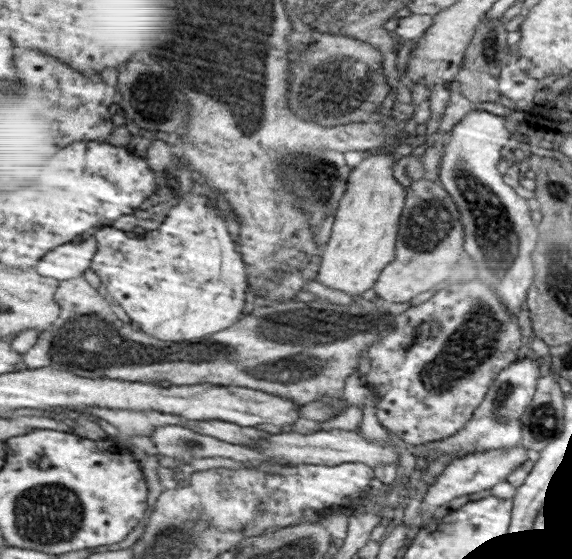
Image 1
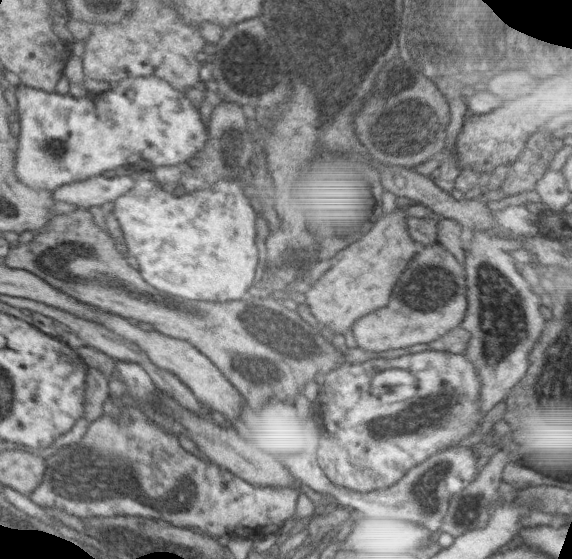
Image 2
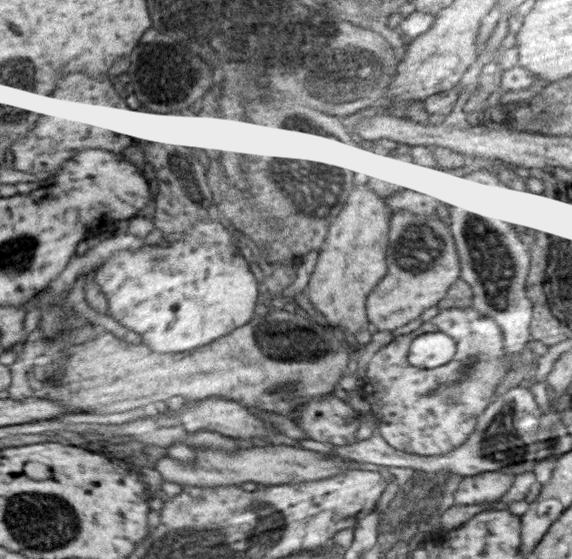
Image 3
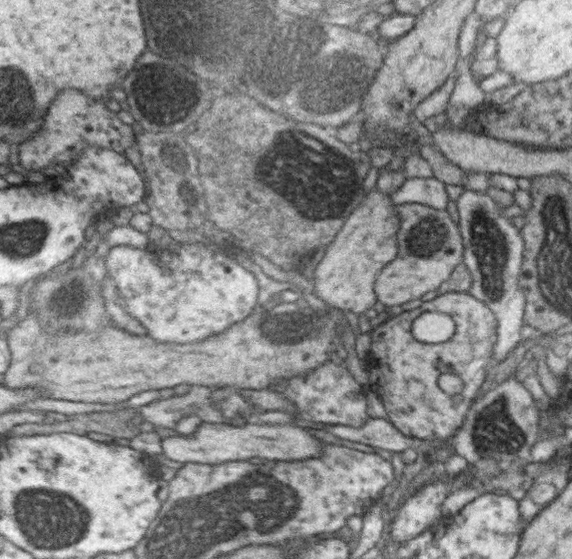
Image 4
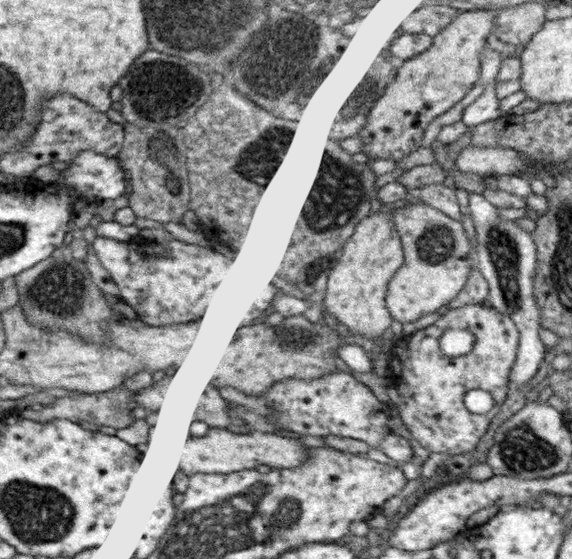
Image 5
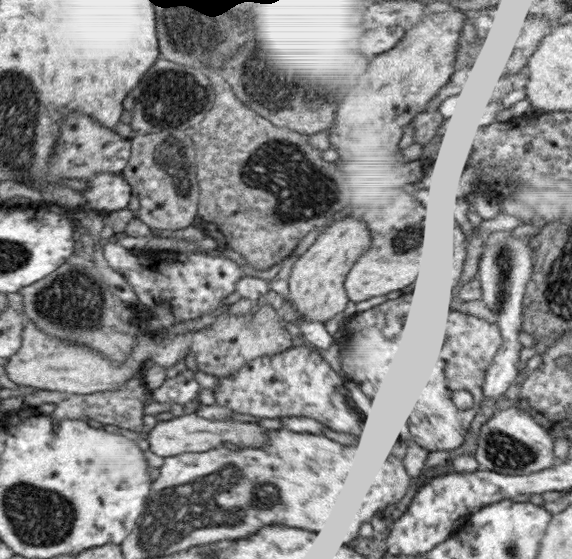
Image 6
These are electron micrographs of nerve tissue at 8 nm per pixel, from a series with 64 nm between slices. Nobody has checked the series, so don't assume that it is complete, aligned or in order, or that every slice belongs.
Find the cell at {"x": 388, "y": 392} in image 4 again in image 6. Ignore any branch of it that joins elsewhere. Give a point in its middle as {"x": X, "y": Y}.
{"x": 453, "y": 351}

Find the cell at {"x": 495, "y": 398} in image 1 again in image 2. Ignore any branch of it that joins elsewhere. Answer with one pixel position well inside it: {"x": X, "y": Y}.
{"x": 424, "y": 498}

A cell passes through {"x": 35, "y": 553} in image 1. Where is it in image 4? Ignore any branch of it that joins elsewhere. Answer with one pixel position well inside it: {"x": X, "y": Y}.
{"x": 6, "y": 557}

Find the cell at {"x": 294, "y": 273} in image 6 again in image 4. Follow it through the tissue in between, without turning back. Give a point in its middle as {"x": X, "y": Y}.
{"x": 368, "y": 244}

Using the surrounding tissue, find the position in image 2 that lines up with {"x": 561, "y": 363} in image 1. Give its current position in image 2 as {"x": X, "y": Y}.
{"x": 510, "y": 460}

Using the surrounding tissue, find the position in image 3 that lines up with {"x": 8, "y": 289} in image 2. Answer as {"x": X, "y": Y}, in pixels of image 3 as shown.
{"x": 26, "y": 418}

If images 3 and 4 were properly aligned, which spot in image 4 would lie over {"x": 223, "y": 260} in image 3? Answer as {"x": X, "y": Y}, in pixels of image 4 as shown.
{"x": 215, "y": 261}

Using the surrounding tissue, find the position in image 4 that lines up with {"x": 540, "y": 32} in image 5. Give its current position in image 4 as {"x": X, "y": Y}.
{"x": 513, "y": 13}

